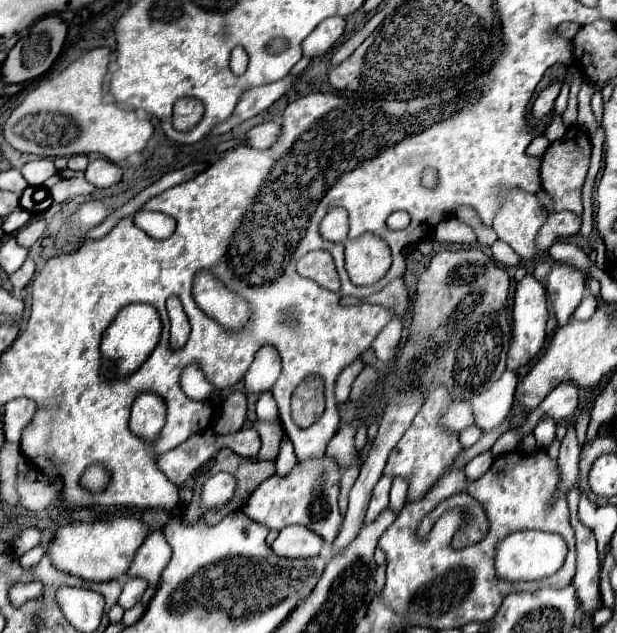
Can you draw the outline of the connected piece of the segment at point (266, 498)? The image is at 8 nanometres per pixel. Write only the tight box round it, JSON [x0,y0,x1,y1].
[242,456,344,548]

